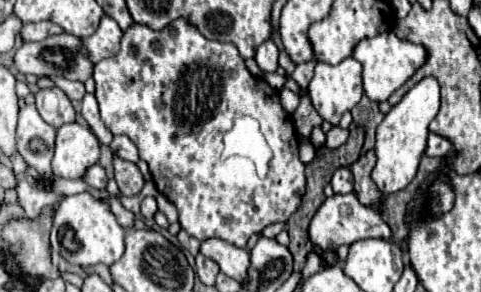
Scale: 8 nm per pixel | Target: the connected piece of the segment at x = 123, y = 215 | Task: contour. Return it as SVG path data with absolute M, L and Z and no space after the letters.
M107 200L107 202L111 204L111 210L113 210L117 222L119 222L123 228L133 228L133 224L135 224L135 214L129 212L127 208L123 208L123 204L121 204L119 200Z

